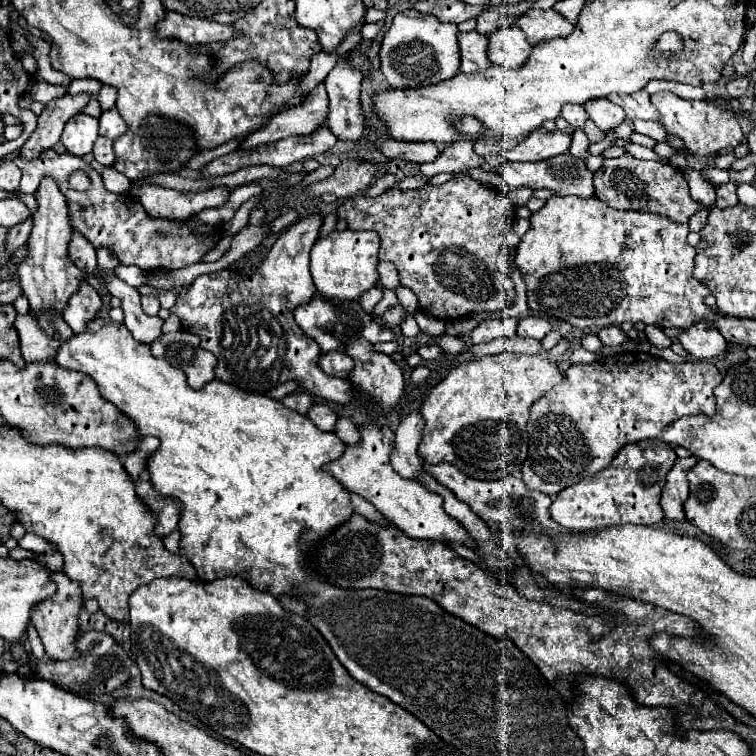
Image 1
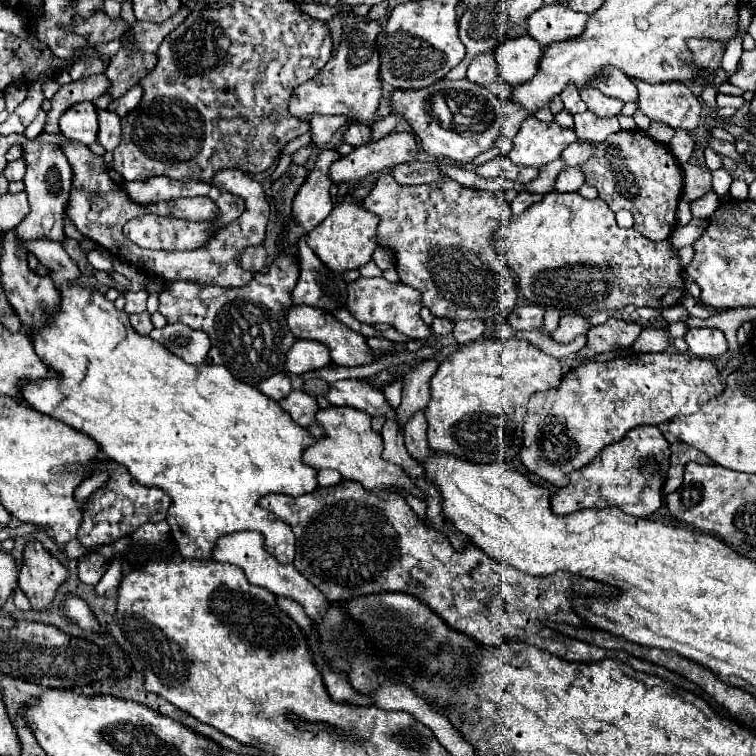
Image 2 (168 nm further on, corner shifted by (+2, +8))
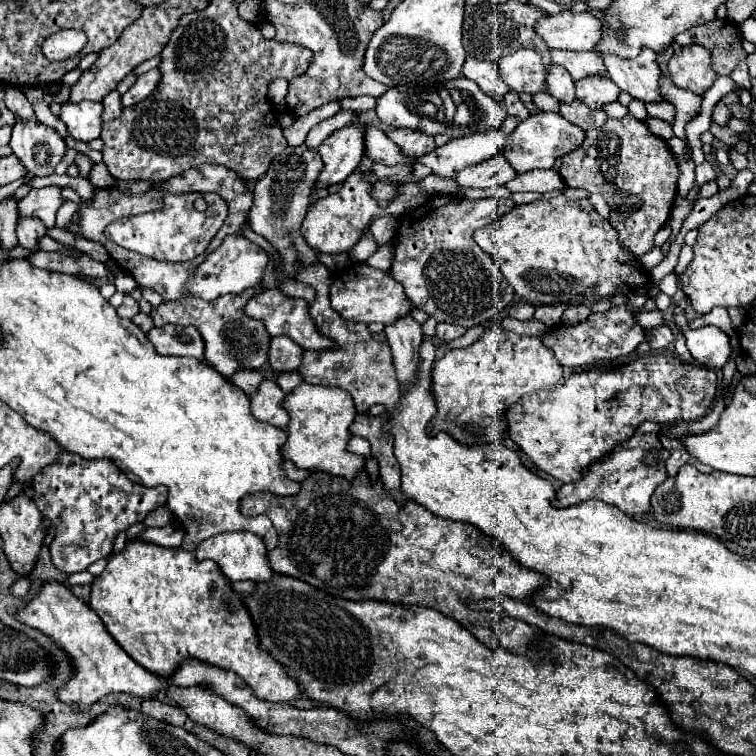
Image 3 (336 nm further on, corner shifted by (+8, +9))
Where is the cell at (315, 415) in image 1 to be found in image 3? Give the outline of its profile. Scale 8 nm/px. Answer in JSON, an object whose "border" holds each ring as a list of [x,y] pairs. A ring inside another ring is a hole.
{"border":[[[271,380],[263,382],[263,386],[259,386],[259,394],[251,396],[251,408],[255,418],[275,424],[279,428],[287,428],[289,424],[289,414],[283,406],[285,402],[285,392]]]}

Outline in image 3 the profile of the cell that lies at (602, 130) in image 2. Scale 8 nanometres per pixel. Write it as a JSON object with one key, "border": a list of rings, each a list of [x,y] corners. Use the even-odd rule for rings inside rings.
{"border":[[[575,100],[573,104],[561,104],[559,114],[583,130],[601,128],[607,122],[607,114],[603,110],[591,110],[579,100]]]}

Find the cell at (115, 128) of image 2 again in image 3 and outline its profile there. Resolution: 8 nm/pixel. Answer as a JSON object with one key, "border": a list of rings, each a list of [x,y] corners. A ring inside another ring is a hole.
{"border":[[[113,90],[111,94],[107,94],[103,100],[101,100],[101,104],[103,104],[103,122],[109,122],[109,120],[115,120],[115,118],[119,118],[119,114],[121,114],[121,96]]]}

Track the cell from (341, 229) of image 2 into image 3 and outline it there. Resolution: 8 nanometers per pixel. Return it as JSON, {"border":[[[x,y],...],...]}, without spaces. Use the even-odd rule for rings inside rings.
{"border":[[[351,174],[343,182],[343,188],[337,194],[329,194],[327,198],[315,200],[309,206],[309,212],[301,228],[301,234],[307,240],[307,244],[317,252],[327,252],[327,254],[349,252],[363,238],[363,232],[367,232],[369,224],[375,220],[377,210],[383,210],[369,196],[369,190],[371,190],[371,184],[363,178],[363,174]]]}

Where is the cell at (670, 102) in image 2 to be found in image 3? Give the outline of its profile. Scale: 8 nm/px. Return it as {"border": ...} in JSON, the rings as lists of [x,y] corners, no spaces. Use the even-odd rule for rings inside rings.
{"border":[[[643,50],[635,60],[605,56],[605,64],[609,78],[619,86],[621,92],[631,94],[645,104],[663,102],[659,90],[659,78],[663,72],[657,64],[657,54],[653,50]]]}

